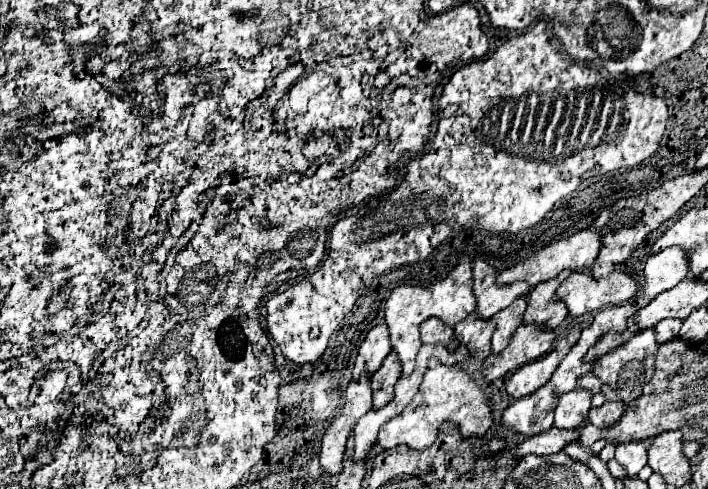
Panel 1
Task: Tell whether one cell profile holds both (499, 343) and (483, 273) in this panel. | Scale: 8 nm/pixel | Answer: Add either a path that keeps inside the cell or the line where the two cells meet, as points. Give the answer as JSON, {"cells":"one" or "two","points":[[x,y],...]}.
{"cells":"two","points":[[492,319],[500,310],[507,308],[512,302],[515,302],[516,298],[527,297]]}

